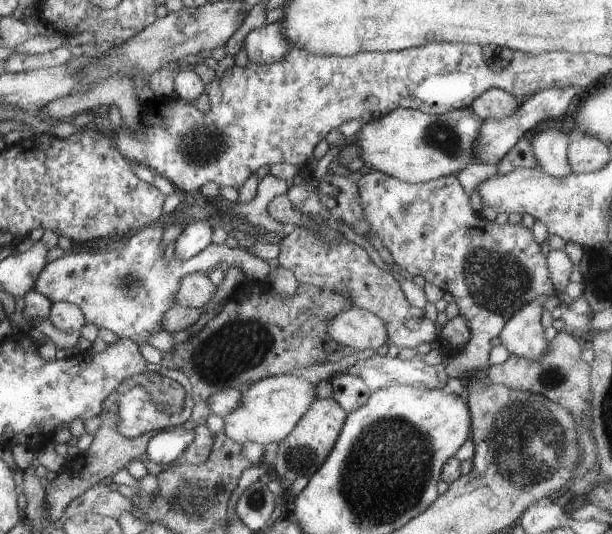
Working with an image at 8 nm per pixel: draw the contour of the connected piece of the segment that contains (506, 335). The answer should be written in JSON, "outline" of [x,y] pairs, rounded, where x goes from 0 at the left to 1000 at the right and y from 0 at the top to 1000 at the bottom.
{"outline":[[[882,554],[873,566],[856,573],[824,610],[817,624],[819,644],[837,665],[882,678],[899,655],[899,639],[892,637],[892,610],[887,607],[889,569],[899,554]]]}

